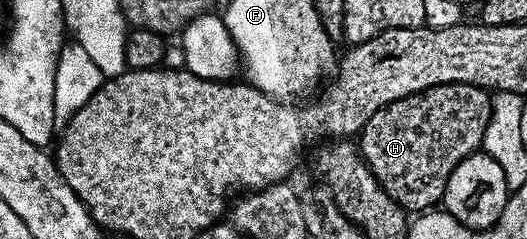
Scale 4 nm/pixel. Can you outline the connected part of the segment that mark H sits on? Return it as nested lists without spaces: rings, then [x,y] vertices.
[[[462,82],[438,84],[434,88],[402,96],[402,100],[394,100],[374,112],[358,135],[358,149],[378,184],[405,212],[427,212],[443,199],[454,168],[483,147],[491,115],[490,94],[483,86],[466,86]]]

